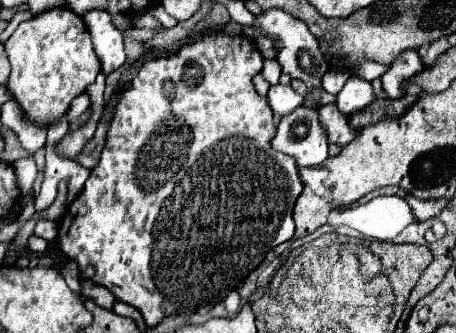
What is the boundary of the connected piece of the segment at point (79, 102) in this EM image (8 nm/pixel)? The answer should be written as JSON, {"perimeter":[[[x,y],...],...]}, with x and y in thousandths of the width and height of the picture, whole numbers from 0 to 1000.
{"perimeter":[[[175,282],[175,288],[167,288],[162,294],[162,306],[158,306],[158,318],[154,318],[154,330],[149,330],[149,360],[158,366],[158,360],[167,360],[175,342],[184,342],[189,330],[197,324],[197,294],[193,294],[193,282]]]}

